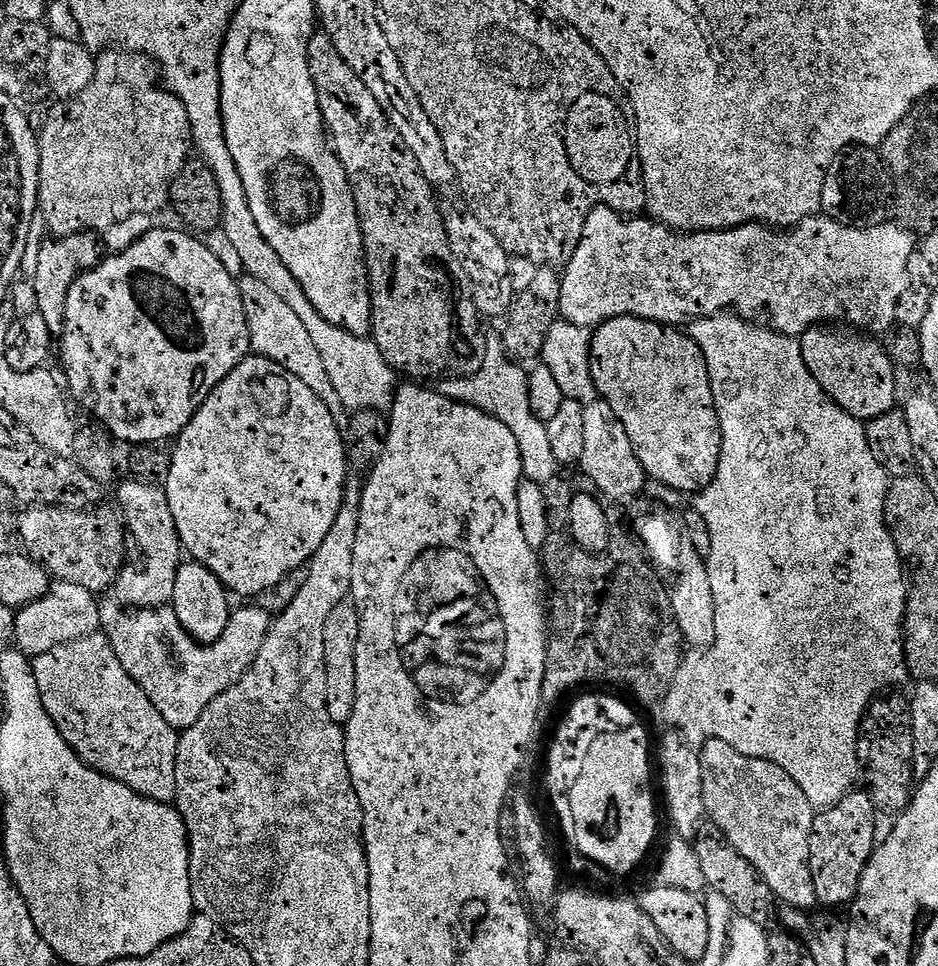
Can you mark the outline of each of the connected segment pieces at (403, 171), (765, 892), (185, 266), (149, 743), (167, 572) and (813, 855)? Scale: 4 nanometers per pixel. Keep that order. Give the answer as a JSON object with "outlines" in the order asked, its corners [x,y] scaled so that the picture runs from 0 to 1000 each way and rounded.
{"outlines":[[[[334,36],[328,49],[328,63],[346,134],[358,161],[369,176],[380,206],[380,220],[388,243],[388,267],[392,271],[392,299],[397,305],[396,351],[401,354],[415,380],[426,387],[432,385],[443,395],[468,395],[510,387],[510,383],[514,383],[520,356],[515,342],[507,341],[503,330],[488,327],[487,317],[493,308],[484,302],[490,292],[480,286],[475,275],[482,269],[482,260],[478,254],[478,240],[473,237],[473,224],[467,212],[454,209],[447,213],[440,207],[442,203],[450,209],[454,208],[462,192],[451,189],[443,161],[435,154],[424,135],[420,135],[420,130],[409,121],[407,110],[403,110],[399,97],[394,97],[382,77],[369,68],[365,56],[356,52],[349,37]]],[[[762,855],[747,856],[742,863],[740,877],[754,918],[760,924],[774,930],[784,947],[800,950],[800,954],[805,957],[822,958],[823,947],[829,939],[827,928],[821,921],[821,917],[817,917],[808,901],[804,901],[804,896],[795,892],[795,888],[791,888],[787,880],[783,880],[783,876],[772,866],[770,859]]],[[[166,234],[154,245],[147,246],[136,258],[112,264],[111,270],[103,277],[85,285],[79,296],[75,296],[75,304],[70,304],[68,347],[62,352],[62,369],[64,364],[65,371],[68,372],[68,385],[72,388],[71,405],[75,410],[77,405],[76,413],[78,415],[81,413],[92,425],[99,427],[102,430],[99,432],[119,450],[133,455],[136,460],[171,460],[191,451],[192,446],[203,437],[205,430],[213,423],[213,415],[219,414],[227,402],[237,396],[267,364],[264,334],[258,317],[254,290],[241,282],[240,275],[237,275],[237,271],[224,261],[216,247],[199,239],[196,240]]],[[[101,656],[74,667],[58,669],[55,673],[34,683],[34,693],[53,743],[70,768],[97,795],[139,814],[155,828],[167,828],[170,832],[183,832],[187,829],[189,755],[180,752],[177,743],[168,739],[164,727],[156,723],[147,706],[134,698],[114,658]]],[[[133,498],[127,505],[126,520],[132,530],[130,536],[140,558],[142,555],[147,563],[151,578],[148,584],[133,585],[128,597],[124,599],[122,613],[128,616],[126,621],[129,626],[140,627],[142,630],[170,629],[182,622],[188,592],[194,585],[196,576],[179,513],[172,504],[145,498]]],[[[909,818],[897,826],[892,832],[887,833],[885,836],[877,837],[866,850],[866,862],[864,863],[864,905],[866,906],[868,913],[868,921],[870,922],[870,931],[875,937],[880,936],[880,941],[883,942],[896,942],[896,939],[907,937],[908,933],[913,930],[913,923],[917,919],[917,910],[919,905],[923,901],[926,890],[930,889],[930,883],[934,881],[936,877],[936,865],[934,870],[934,845],[936,846],[936,837],[929,824],[921,818]]]]}

